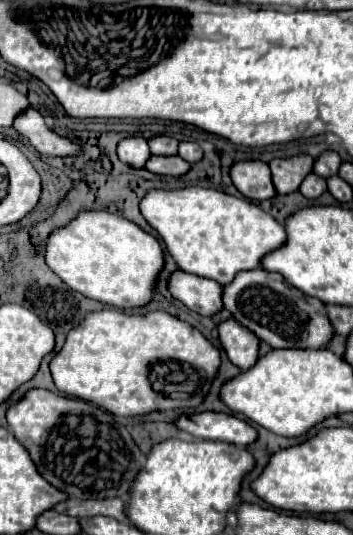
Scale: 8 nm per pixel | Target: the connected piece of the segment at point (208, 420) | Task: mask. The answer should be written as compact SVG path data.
M199 413L185 417L181 415L175 425L195 437L203 437L209 441L225 441L233 445L251 445L257 441L257 429L251 427L247 421L237 419L235 415L225 413Z

